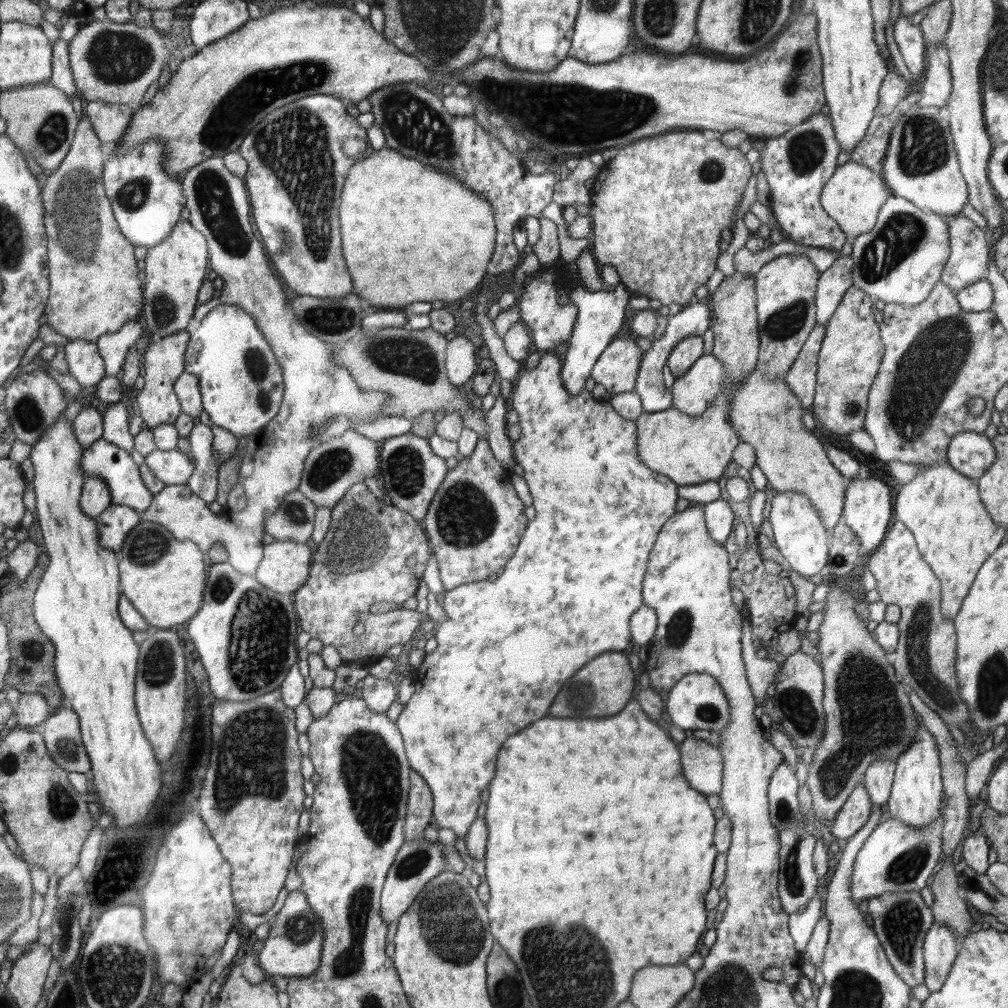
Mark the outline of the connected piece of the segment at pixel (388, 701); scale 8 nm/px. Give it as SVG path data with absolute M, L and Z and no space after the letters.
M368 675L363 682L364 686L357 692L357 695L364 700L370 710L386 713L392 706L392 702L398 698L395 683L387 679L375 678L372 675Z

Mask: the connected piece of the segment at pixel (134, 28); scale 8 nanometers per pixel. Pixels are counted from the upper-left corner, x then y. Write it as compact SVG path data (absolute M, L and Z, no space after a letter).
M109 18L96 19L83 27L79 27L76 35L68 43L69 61L78 91L83 95L84 102L102 100L110 104L122 104L131 107L139 105L148 86L160 78L162 67L172 58L172 50L176 48L175 36L162 35L152 24L142 28L134 22L118 23Z

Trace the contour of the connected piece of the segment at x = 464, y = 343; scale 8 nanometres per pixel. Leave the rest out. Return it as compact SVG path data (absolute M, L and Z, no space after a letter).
M459 335L446 342L446 378L455 387L466 385L477 370L476 351L468 338Z

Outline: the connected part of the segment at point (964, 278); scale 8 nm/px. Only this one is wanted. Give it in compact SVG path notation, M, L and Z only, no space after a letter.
M960 214L945 218L948 223L951 247L949 259L942 269L941 281L957 292L968 285L987 278L989 271L987 266L989 245L986 242L986 232L978 228L966 215Z

